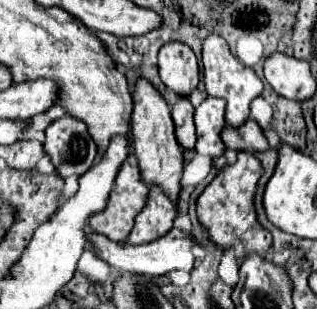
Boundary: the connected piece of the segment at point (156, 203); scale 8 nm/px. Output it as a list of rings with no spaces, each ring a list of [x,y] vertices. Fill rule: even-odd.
[[[151,187],[145,209],[135,217],[135,227],[131,229],[127,245],[143,245],[159,239],[161,235],[171,231],[175,217],[177,207],[159,187]]]

